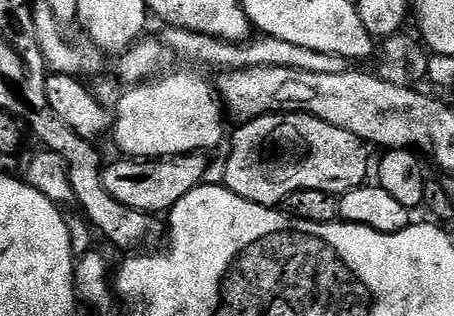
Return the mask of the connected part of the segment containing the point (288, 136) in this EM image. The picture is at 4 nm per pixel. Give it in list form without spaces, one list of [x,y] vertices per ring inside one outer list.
[[[274,112],[271,116],[261,116],[237,125],[230,140],[230,153],[226,156],[226,180],[224,186],[232,194],[248,202],[267,206],[278,206],[296,190],[324,190],[343,194],[367,183],[366,175],[371,175],[372,160],[365,140],[348,134],[340,126],[332,126],[320,118],[306,112]]]

